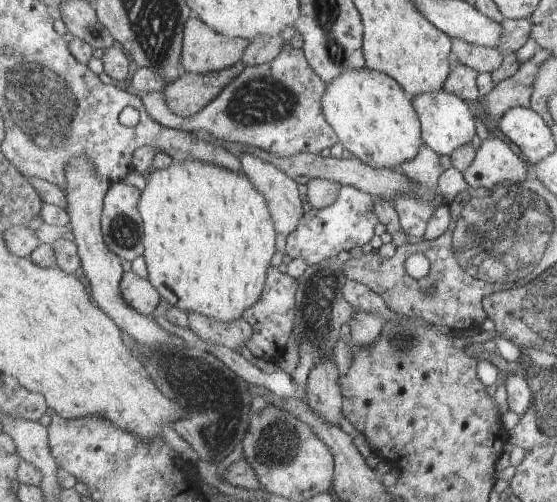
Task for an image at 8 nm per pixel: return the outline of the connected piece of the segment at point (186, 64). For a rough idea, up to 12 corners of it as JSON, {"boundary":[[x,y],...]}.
{"boundary":[[199,16],[184,28],[183,71],[206,75],[243,62],[250,44]]}

